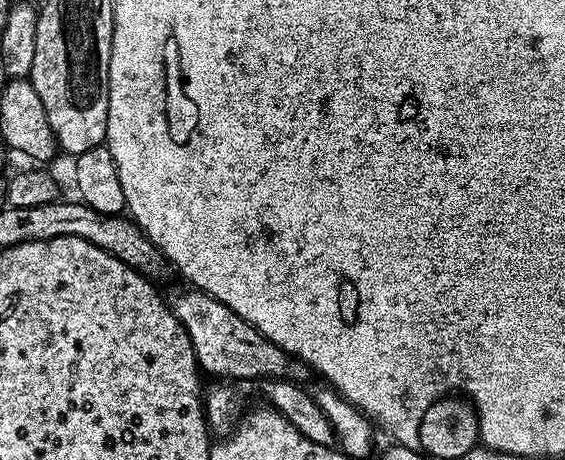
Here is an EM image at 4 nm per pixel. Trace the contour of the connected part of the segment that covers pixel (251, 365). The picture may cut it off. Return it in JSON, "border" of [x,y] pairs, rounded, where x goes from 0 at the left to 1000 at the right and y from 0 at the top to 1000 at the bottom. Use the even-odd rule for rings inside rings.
{"border":[[[331,630],[315,635],[308,646],[303,643],[301,665],[308,689],[315,689],[322,715],[329,715],[329,724],[336,733],[336,750],[343,750],[347,783],[354,787],[354,804],[363,817],[382,815],[375,820],[388,820],[396,828],[425,828],[418,824],[465,828],[506,822],[519,828],[538,828],[538,822],[549,815],[545,791],[533,780],[512,776],[497,754],[485,750],[485,741],[478,741],[464,724],[457,724],[457,715],[450,715],[450,707],[442,707],[428,689],[421,689],[421,680],[414,680],[400,663],[393,663],[393,654],[386,654],[377,641],[366,641],[361,633]]]}

